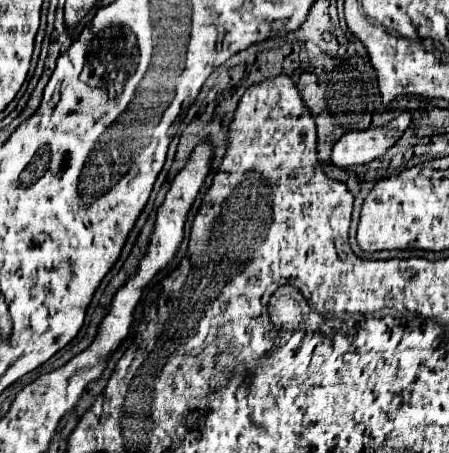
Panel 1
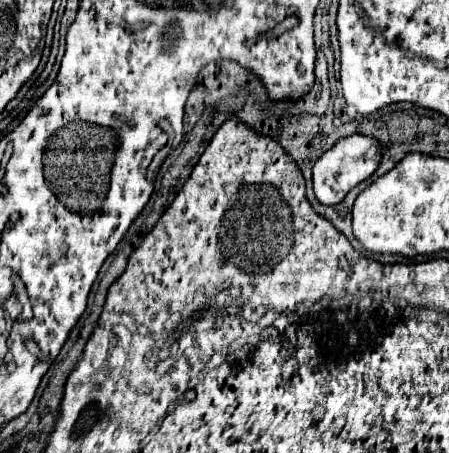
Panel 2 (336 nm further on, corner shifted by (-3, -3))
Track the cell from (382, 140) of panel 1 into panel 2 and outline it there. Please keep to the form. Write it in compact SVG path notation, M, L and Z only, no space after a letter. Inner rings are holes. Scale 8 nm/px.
M350 135L340 139L320 159L316 159L312 167L316 199L324 205L340 203L350 189L354 189L358 183L368 179L380 167L380 161L382 161L382 145L378 139L366 135Z

